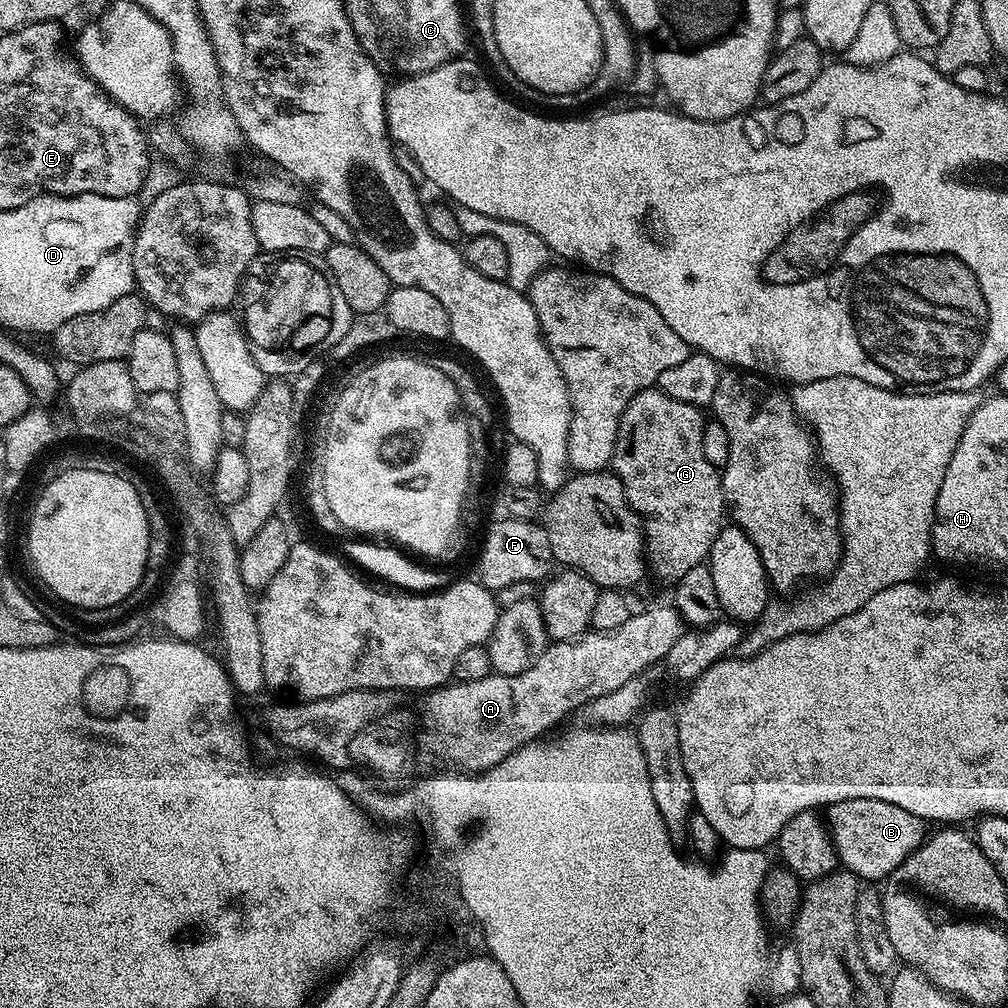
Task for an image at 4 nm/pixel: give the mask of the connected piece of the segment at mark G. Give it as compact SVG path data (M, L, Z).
M653 386L644 388L638 394L634 394L634 398L630 398L630 402L626 406L626 410L620 419L618 426L618 434L614 442L614 454L610 465L611 471L622 482L626 498L630 502L630 506L637 514L640 515L641 521L647 522L643 525L646 537L646 560L656 571L656 576L660 580L669 580L675 582L680 579L682 574L686 574L686 570L690 570L695 564L707 561L708 551L714 542L714 538L720 533L720 529L726 520L726 505L724 502L724 481L722 479L721 469L715 468L706 458L706 454L702 450L702 430L706 423L705 413L701 409L696 408L692 404L686 402L678 402L678 398L670 398L670 394L662 394L659 388Z

